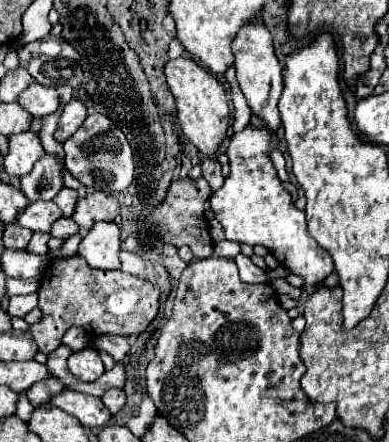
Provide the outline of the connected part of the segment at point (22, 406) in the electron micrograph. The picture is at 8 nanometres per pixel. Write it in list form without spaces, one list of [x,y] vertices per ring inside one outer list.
[[[21,394],[21,398],[19,398],[19,404],[17,404],[17,416],[19,416],[23,422],[29,422],[29,418],[31,418],[31,412],[33,412],[33,406],[31,406],[31,402],[27,400],[27,396],[25,396],[25,394]]]

